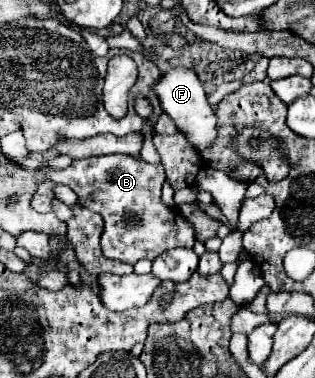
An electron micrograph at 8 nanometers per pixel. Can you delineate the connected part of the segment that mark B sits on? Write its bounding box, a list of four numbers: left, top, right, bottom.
[37,154,193,264]

